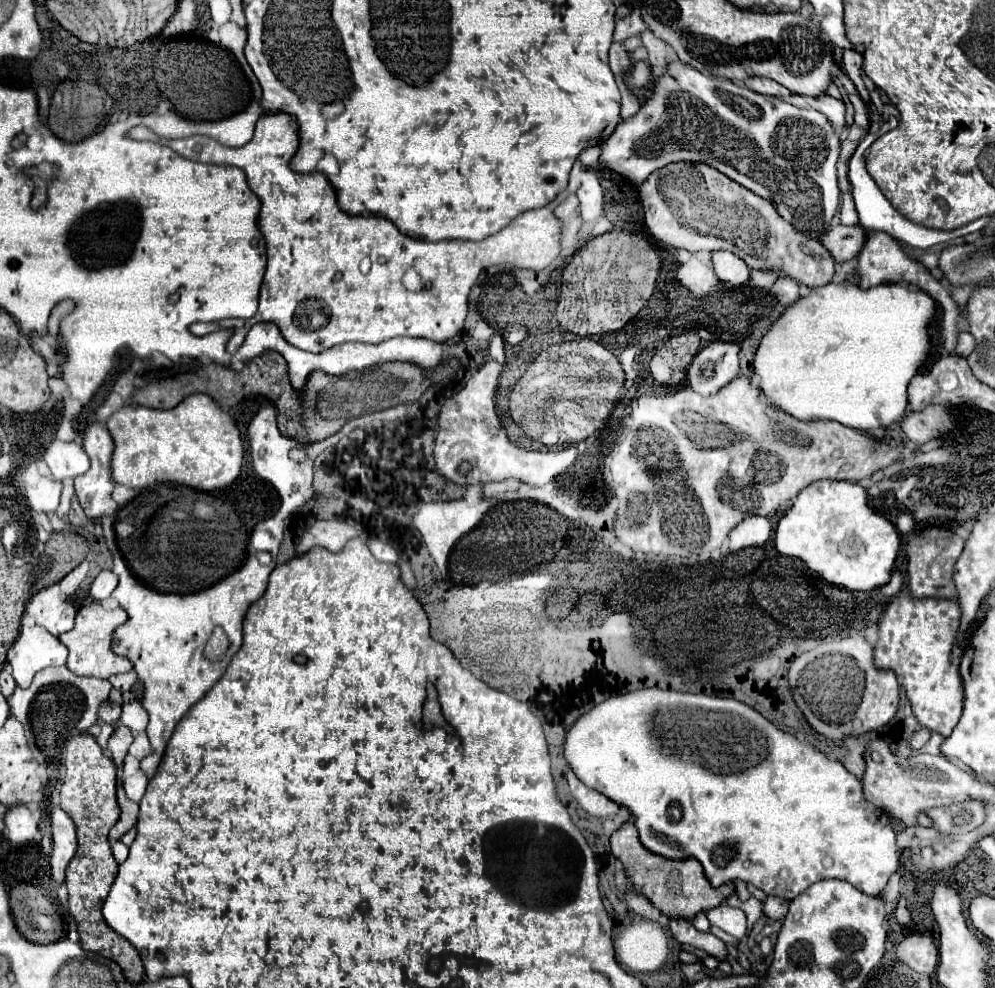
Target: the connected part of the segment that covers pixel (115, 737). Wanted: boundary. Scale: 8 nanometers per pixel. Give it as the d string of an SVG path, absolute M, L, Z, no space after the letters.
M119 724L119 726L115 728L115 732L111 734L111 738L109 738L109 746L107 746L107 748L109 748L111 758L113 758L113 762L115 762L115 766L117 766L119 772L121 772L123 758L127 756L127 750L129 750L131 742L133 742L133 734L131 734L131 730L129 730L127 726L123 726L123 724Z

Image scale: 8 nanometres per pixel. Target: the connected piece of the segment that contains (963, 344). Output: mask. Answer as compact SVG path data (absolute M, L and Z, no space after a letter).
M959 332L959 336L957 336L957 348L955 348L955 352L959 354L959 356L969 356L971 352L973 352L973 346L975 346L975 340L971 338L971 334L969 332Z

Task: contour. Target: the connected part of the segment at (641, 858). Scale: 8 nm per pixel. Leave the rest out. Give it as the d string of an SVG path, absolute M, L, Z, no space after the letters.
M625 822L617 832L613 832L611 850L613 850L615 858L621 860L623 870L625 870L627 878L633 882L633 886L639 888L639 892L655 908L659 908L661 914L665 914L667 918L691 920L699 912L707 912L707 910L717 908L735 892L735 886L731 882L723 884L719 888L713 888L709 884L701 864L693 858L683 860L683 862L675 862L675 860L667 860L663 856L657 856L657 854L651 854L649 850L645 850L643 844L639 842L639 834L637 834L633 822Z

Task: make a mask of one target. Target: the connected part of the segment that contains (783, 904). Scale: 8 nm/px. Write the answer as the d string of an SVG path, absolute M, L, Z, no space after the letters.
M769 896L763 904L763 914L769 920L783 920L787 916L787 910L789 910L789 902L777 896Z

